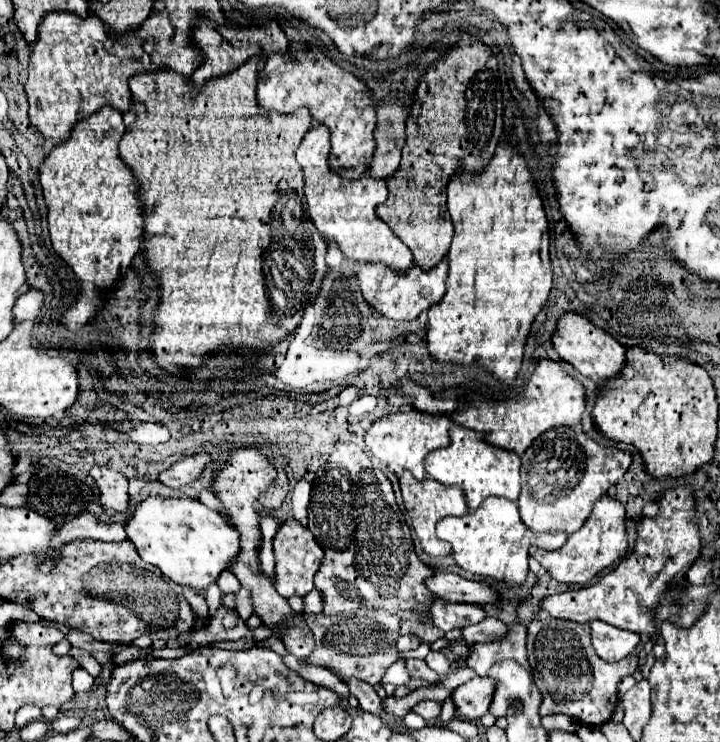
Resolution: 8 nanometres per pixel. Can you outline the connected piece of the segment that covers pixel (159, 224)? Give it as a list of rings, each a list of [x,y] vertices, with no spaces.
[[[259,55],[247,59],[241,67],[237,67],[231,73],[225,73],[221,77],[213,77],[207,83],[203,83],[199,89],[193,85],[191,77],[179,75],[177,71],[161,67],[159,71],[143,71],[129,79],[131,87],[131,109],[123,113],[125,121],[125,135],[119,143],[119,155],[121,159],[131,167],[135,177],[141,183],[139,195],[143,197],[145,207],[145,253],[147,263],[153,267],[153,271],[159,275],[161,283],[161,307],[157,309],[153,321],[157,323],[157,333],[151,339],[151,349],[157,357],[157,365],[163,367],[169,373],[179,373],[179,367],[197,367],[201,365],[201,355],[209,351],[237,351],[237,349],[273,349],[287,333],[295,331],[301,319],[303,309],[313,301],[321,279],[327,271],[325,263],[325,251],[327,243],[311,223],[307,215],[307,203],[303,193],[303,171],[301,165],[295,159],[295,151],[311,127],[311,113],[307,107],[287,115],[287,113],[275,113],[267,115],[263,107],[257,103],[257,65]]]

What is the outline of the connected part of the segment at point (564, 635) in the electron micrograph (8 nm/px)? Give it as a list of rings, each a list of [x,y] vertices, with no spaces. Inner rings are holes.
[[[533,619],[529,625],[527,649],[535,685],[543,695],[539,707],[541,717],[549,713],[565,713],[587,725],[603,725],[611,719],[619,699],[617,683],[623,675],[635,673],[639,661],[639,647],[619,663],[599,659],[591,643],[591,625],[561,619]]]

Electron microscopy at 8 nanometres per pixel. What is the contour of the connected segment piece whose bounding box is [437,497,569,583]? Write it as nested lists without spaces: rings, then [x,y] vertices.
[[[487,497],[481,507],[475,513],[467,513],[463,517],[443,517],[437,523],[437,535],[439,539],[451,543],[453,557],[457,565],[465,571],[471,571],[485,579],[505,581],[505,583],[523,583],[527,577],[527,547],[529,537],[531,543],[541,549],[559,549],[567,541],[565,531],[545,531],[545,533],[533,533],[527,531],[525,523],[519,517],[519,507],[511,499],[499,499],[499,497]]]

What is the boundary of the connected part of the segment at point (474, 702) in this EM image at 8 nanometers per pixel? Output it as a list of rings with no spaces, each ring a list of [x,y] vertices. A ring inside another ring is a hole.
[[[475,677],[475,679],[459,685],[457,691],[453,691],[451,699],[459,711],[459,717],[475,721],[475,719],[481,719],[489,711],[493,693],[495,693],[493,679]]]

